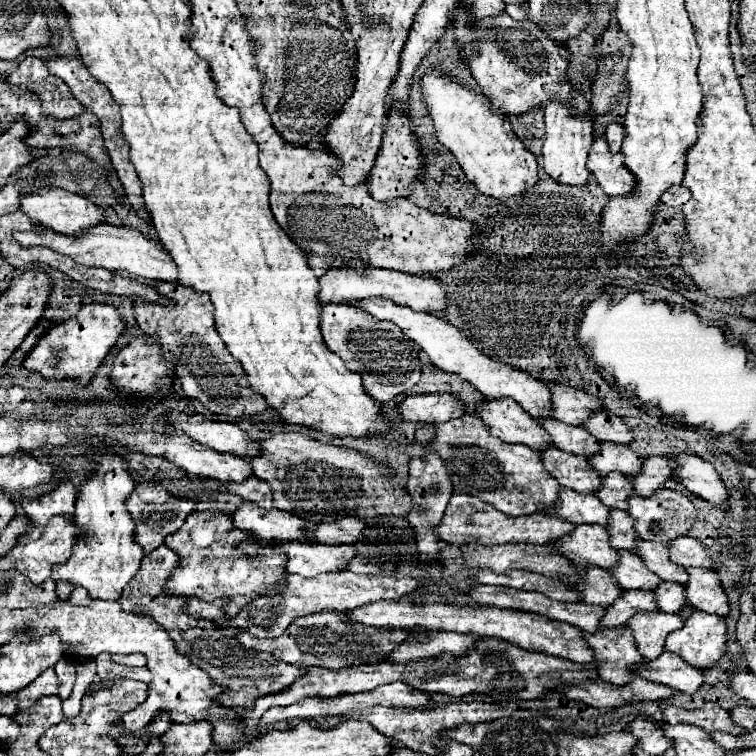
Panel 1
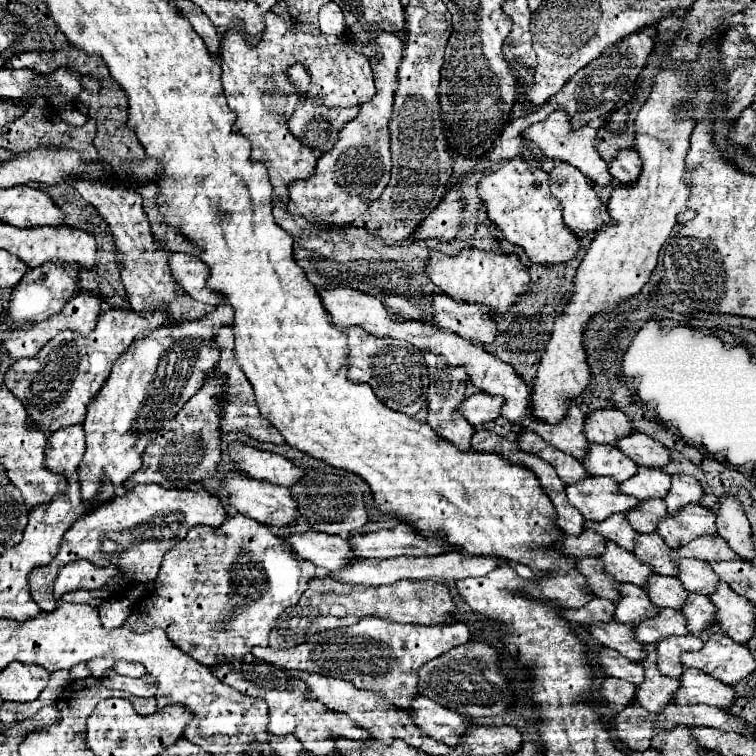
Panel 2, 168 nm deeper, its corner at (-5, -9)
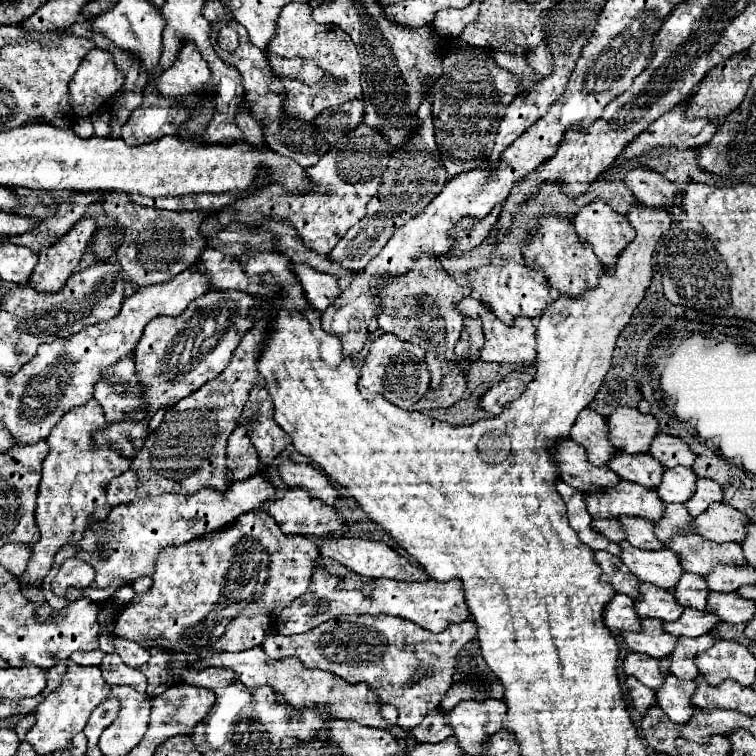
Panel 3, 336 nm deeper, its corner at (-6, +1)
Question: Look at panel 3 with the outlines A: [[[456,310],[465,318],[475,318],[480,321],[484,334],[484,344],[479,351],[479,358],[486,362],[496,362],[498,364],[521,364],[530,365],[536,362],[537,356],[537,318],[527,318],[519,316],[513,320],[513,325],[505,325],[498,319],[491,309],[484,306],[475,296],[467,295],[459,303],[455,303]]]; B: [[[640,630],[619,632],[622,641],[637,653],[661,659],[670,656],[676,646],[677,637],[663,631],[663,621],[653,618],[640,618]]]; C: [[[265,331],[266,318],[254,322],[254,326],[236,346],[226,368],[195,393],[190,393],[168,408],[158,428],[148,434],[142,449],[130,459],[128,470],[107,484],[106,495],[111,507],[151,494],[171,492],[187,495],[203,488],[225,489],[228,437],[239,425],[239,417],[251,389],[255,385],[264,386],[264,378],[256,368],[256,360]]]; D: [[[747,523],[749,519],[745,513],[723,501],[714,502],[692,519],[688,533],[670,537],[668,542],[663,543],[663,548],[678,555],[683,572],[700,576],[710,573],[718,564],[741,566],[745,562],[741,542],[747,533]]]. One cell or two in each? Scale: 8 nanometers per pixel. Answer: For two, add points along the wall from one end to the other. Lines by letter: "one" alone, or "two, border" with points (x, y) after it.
A: one
B: one
C: one
D: two, border (688, 533), (699, 534), (715, 542), (734, 541), (740, 544)

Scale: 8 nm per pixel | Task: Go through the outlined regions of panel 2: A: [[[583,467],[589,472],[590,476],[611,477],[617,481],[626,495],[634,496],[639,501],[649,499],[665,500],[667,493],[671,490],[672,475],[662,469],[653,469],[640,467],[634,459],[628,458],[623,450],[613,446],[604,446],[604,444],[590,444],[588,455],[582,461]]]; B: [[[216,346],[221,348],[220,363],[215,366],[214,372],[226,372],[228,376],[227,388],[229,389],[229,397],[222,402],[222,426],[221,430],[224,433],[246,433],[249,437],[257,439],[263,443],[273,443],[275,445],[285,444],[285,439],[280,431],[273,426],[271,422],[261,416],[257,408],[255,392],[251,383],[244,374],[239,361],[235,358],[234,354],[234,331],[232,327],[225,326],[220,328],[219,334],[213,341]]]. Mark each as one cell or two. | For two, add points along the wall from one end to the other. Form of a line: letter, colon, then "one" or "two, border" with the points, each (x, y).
A: two, border (639, 466), (636, 474), (619, 483)
B: one

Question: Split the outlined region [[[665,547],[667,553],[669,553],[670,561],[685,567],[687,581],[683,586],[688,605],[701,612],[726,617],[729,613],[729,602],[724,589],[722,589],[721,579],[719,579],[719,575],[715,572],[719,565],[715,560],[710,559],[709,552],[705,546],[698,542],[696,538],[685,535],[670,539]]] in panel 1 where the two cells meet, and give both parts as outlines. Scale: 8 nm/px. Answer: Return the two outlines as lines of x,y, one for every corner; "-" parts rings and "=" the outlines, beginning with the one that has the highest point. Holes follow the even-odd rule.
690,535
670,539
665,545
670,561
682,567
706,567
718,569
715,560
710,559
708,550
=
685,567
685,573
687,581
683,586
688,605
701,612
726,617
729,602
715,569

